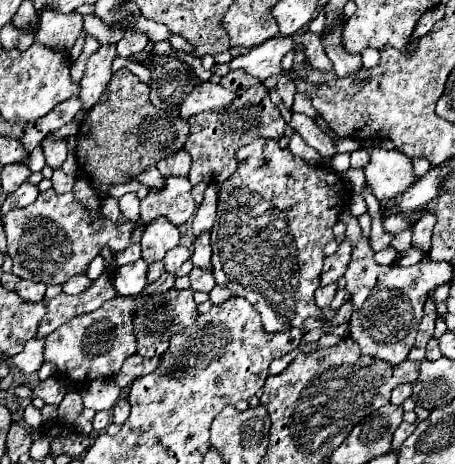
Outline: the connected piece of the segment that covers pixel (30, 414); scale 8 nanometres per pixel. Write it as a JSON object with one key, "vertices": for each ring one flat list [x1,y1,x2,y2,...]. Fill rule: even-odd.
{"vertices":[[29,404,29,406,23,410,23,420,25,420,27,426,39,428,39,426,41,426,41,412,39,412,35,406]]}

